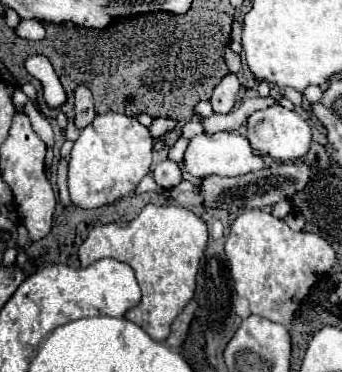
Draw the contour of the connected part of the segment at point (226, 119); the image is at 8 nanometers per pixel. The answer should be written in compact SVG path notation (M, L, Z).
M267 96L267 98L245 98L237 108L233 108L229 114L211 114L207 118L201 120L203 124L203 132L205 134L215 134L215 132L233 132L233 130L239 130L241 126L245 126L247 118L257 112L257 110L263 110L263 108L269 108L273 104L277 104L279 100L273 98L273 96Z

